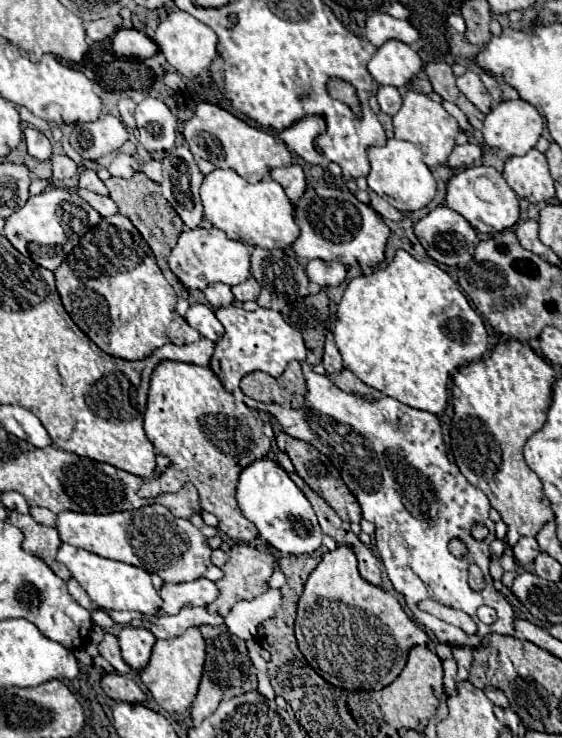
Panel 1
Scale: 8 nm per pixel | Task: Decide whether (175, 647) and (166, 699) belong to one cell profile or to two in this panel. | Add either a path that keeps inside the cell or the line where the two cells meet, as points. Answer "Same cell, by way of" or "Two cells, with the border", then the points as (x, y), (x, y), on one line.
Same cell, by way of (178, 674)

